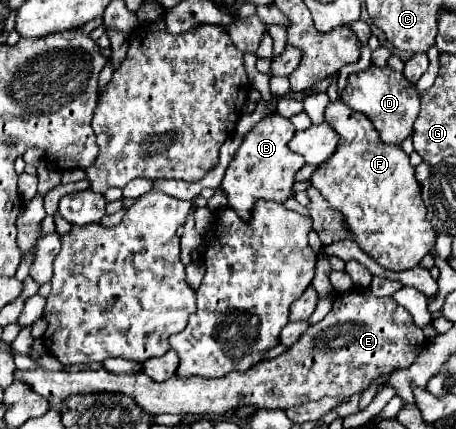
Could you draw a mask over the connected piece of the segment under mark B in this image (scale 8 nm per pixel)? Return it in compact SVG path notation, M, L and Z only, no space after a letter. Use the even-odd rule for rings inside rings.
M279 114L265 116L245 138L239 146L237 154L233 156L225 178L221 182L223 190L229 196L229 206L239 212L239 216L247 218L251 214L251 208L257 198L267 198L275 202L285 202L289 196L293 196L293 176L295 172L305 164L303 156L297 156L287 148L287 142L295 134L295 128L289 118L283 118Z

